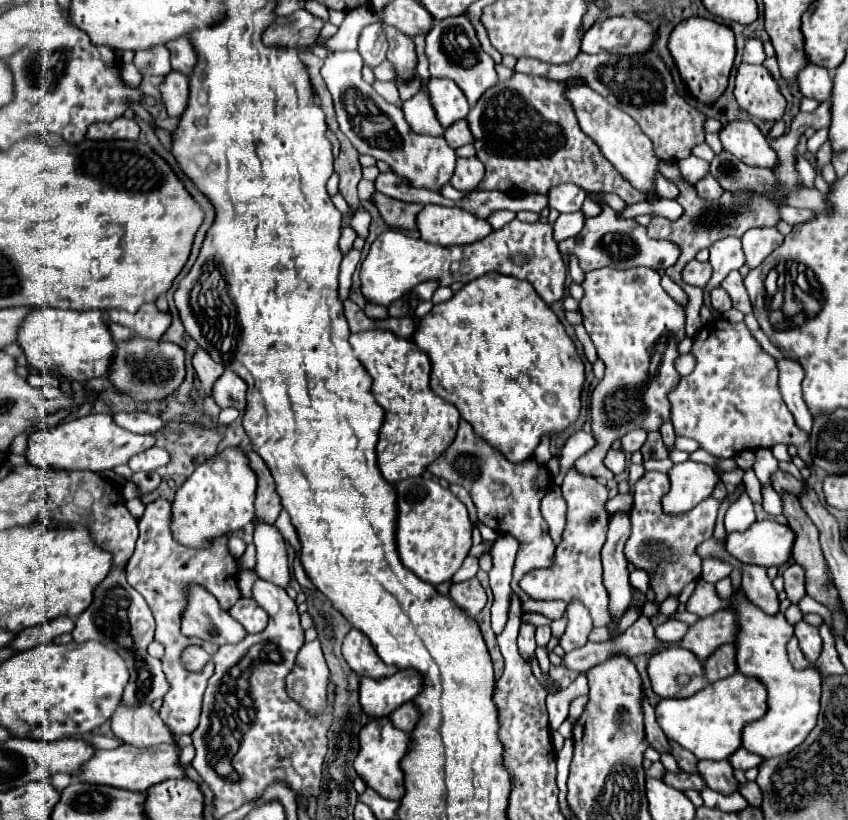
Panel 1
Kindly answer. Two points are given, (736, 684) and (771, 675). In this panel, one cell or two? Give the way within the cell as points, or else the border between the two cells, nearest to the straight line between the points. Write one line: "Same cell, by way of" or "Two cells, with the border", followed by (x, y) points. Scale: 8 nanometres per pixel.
Two cells, with the border (738, 671), (744, 675), (760, 679), (762, 683), (766, 684), (768, 692), (768, 712), (759, 721), (754, 721), (744, 727), (742, 731), (743, 746)

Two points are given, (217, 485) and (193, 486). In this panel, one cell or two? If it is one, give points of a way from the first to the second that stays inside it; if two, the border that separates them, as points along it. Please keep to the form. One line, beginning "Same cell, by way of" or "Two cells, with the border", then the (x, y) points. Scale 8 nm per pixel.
Same cell, by way of (205, 482)

